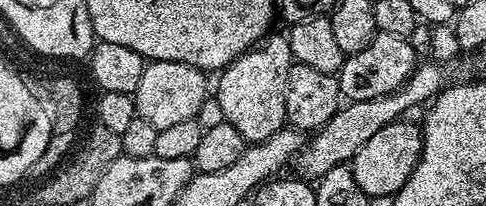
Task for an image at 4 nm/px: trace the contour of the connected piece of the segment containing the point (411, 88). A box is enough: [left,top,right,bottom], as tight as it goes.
[295,64,443,180]

